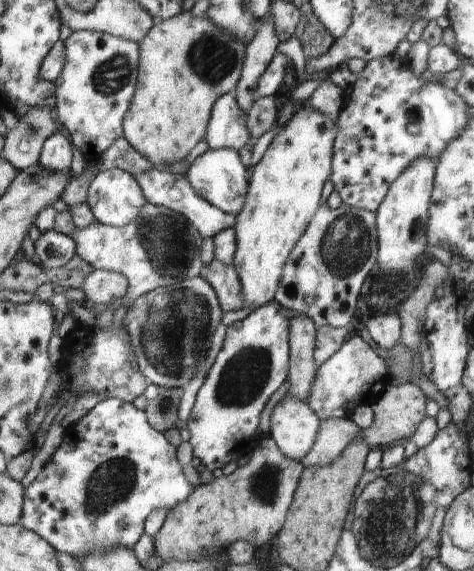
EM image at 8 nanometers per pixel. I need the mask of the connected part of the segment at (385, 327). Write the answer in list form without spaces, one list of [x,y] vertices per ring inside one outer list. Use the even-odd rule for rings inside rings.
[[[395,313],[372,316],[366,324],[373,341],[384,353],[400,343],[401,320]]]

